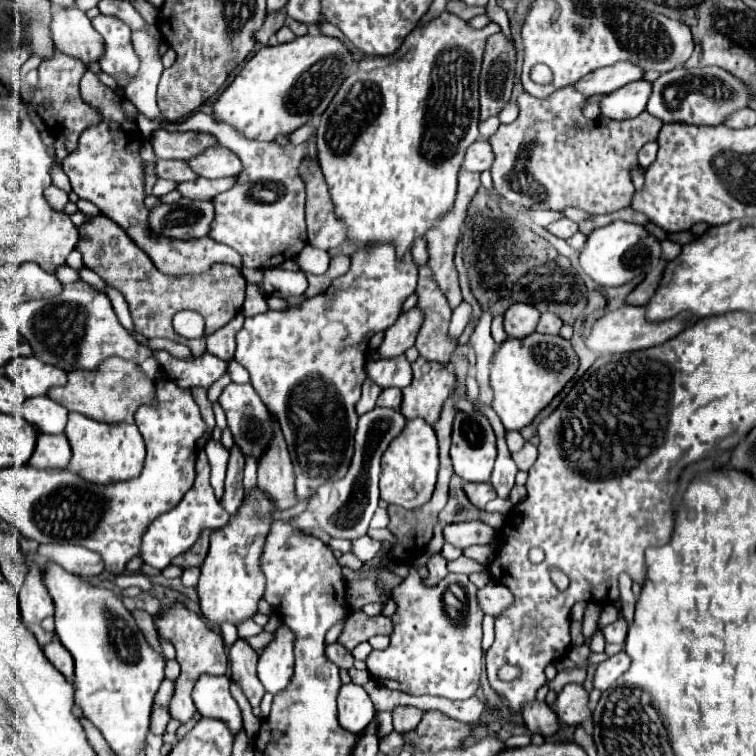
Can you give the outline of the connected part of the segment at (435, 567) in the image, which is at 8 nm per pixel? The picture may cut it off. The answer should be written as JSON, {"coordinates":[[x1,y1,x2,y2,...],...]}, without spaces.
{"coordinates":[[435,553,429,557,427,562,427,569,429,572,429,579,425,581,425,585,435,585,439,583,449,571,447,571,447,559,441,553]]}

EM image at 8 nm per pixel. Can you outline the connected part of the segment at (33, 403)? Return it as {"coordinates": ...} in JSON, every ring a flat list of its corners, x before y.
{"coordinates":[[47,395,25,401,25,419,39,433,63,433,67,423,67,409]]}

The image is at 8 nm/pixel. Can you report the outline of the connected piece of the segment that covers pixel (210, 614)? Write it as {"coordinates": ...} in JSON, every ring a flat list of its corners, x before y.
{"coordinates":[[255,489,245,497,239,513,231,517,225,527,213,531,209,555,201,565,197,593,203,617,215,629,221,629,221,623,231,623,237,627,257,613,257,605,265,593,265,575,259,569,259,555,271,523,271,505,261,499]]}

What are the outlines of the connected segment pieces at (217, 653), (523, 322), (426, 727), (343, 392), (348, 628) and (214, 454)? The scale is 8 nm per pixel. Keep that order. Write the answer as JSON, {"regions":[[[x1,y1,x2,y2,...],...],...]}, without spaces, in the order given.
{"regions":[[[173,605,171,609,163,611,163,617,157,621,159,627,159,635,163,635,167,641,173,643,175,651,177,651,177,661,181,665,181,675,175,681,175,695,171,699,171,717,177,719,181,725,193,721,197,709,193,707,193,699,191,699,191,691,195,681,209,673,209,675,225,675,227,673,227,653,223,647,223,639,217,631,213,631,209,627,209,623,195,615,193,611,185,609,183,605]],[[513,303,505,313,505,331,509,337,521,339,523,335,531,335,539,321,539,311,527,303]],[[427,711,415,731,419,733,419,747,431,745,433,751,439,751,439,747,455,747,455,743,459,743,463,735,469,735,473,727,475,725,449,719,439,711]],[[375,247,371,255,359,255,359,251,355,251,349,273,333,279,325,293,307,299,303,305,289,307,287,311,267,311,247,317,243,329,237,333,235,361,249,371,251,385,281,425,295,467,295,491,299,499,311,497,315,487,341,479,347,473,353,455,353,433,357,427,355,403,359,401,361,385,367,379,363,371,367,341,373,333,385,331,395,323,403,301,415,291,415,285,417,267,413,265,411,255,399,263,393,247]],[[353,611,353,615,345,621,337,643,341,643,347,651,353,651,359,643,369,641,373,635,389,635,389,633,391,633,391,619,383,615,367,617,361,611]],[[209,439,207,445,205,445,205,453,207,453,209,465,211,465,211,487,213,487,213,491,215,491,215,497,221,499,229,451,227,451,221,443,215,443,215,441]]]}

